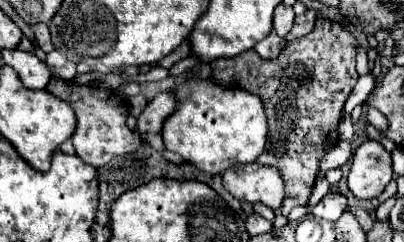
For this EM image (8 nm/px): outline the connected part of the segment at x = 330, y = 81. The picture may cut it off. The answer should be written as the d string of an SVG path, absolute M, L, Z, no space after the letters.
M318 17L314 29L300 39L288 41L286 47L282 49L280 57L274 61L260 59L260 55L254 49L250 49L250 51L240 53L238 57L216 59L210 63L212 75L218 83L242 87L242 89L262 97L262 101L264 101L270 133L268 133L266 149L260 155L258 163L276 167L284 179L286 195L284 195L284 201L280 207L282 215L288 215L294 207L308 203L314 181L316 181L316 173L318 173L318 161L328 149L332 149L338 143L338 123L342 117L342 109L344 109L344 103L346 103L348 95L352 93L354 85L358 83L356 49L358 49L358 41L348 29L344 29L340 23Z

